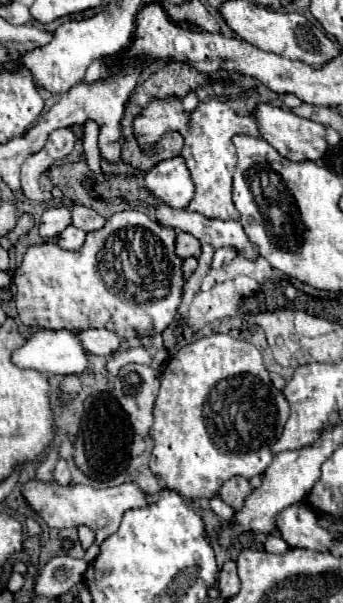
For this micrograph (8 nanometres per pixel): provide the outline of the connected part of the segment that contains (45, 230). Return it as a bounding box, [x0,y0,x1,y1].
[39,207,71,239]

